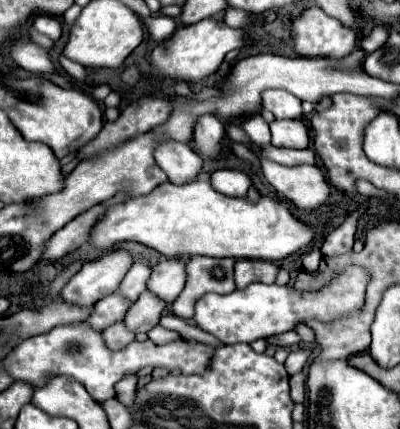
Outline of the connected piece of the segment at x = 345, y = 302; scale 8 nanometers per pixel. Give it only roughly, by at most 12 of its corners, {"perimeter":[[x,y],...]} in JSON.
{"perimeter":[[347,268],[319,294],[251,284],[205,294],[193,320],[223,344],[251,344],[303,318],[363,306],[367,272]]}

